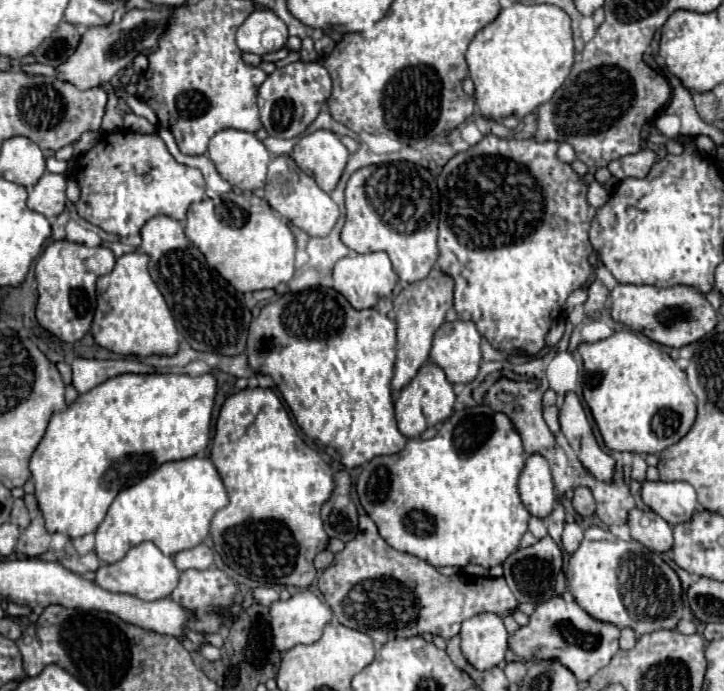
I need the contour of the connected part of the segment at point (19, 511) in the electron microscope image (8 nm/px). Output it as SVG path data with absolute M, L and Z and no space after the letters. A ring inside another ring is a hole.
M14 499L14 509L12 509L12 515L10 515L10 523L18 525L20 529L26 529L26 525L30 523L30 517L28 517L28 511L26 511L26 505L22 499Z

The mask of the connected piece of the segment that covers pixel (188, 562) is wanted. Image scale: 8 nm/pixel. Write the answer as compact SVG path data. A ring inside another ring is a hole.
M204 543L192 547L192 549L186 549L186 551L180 551L176 557L174 557L174 563L180 571L186 571L186 569L208 569L212 567L212 551L210 547L206 547Z

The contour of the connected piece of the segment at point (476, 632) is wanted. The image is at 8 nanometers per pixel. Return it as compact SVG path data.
M480 613L466 619L460 629L462 653L478 669L496 667L508 651L508 633L496 613Z

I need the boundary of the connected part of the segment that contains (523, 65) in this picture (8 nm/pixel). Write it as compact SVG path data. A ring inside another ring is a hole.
M514 3L508 9L502 9L500 15L488 27L476 33L466 51L466 61L470 67L470 77L476 87L474 97L480 115L494 121L510 115L514 115L516 119L524 119L528 113L536 111L538 105L544 105L546 101L552 99L552 95L564 83L564 79L572 69L574 43L572 43L570 17L554 5Z

